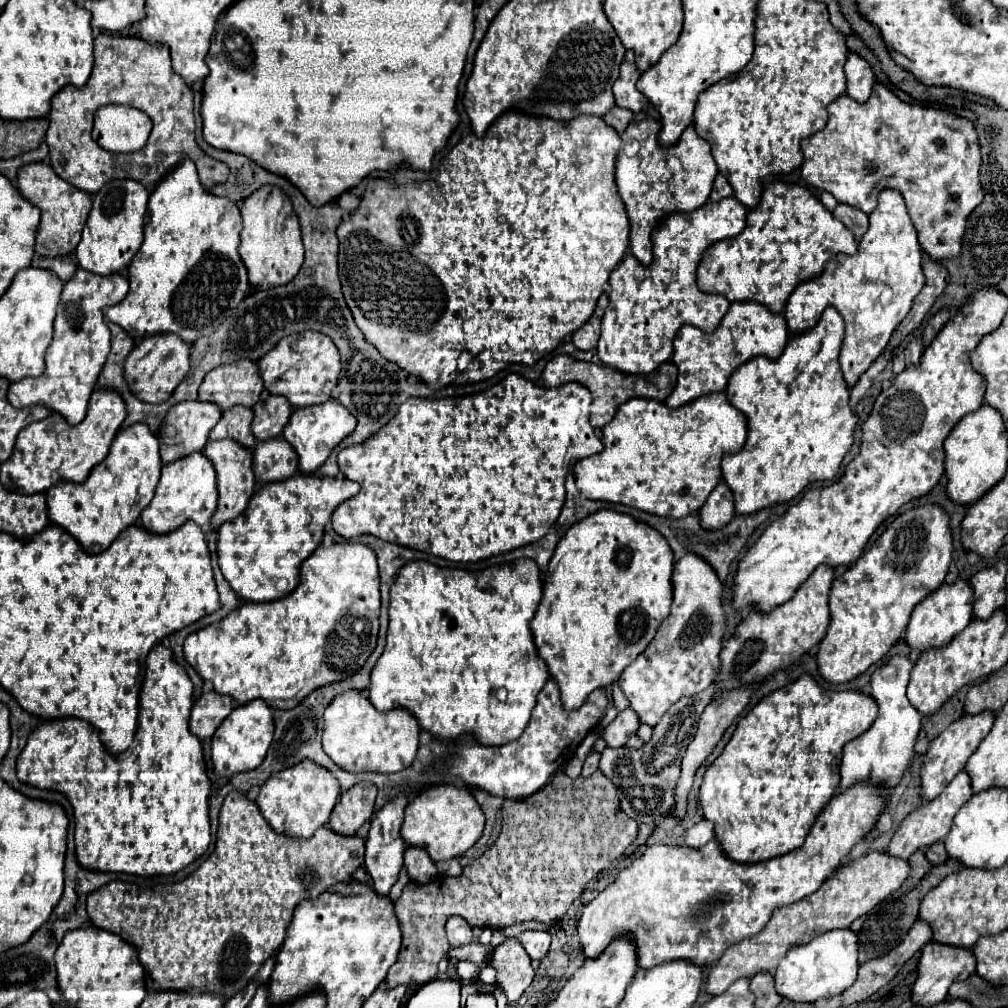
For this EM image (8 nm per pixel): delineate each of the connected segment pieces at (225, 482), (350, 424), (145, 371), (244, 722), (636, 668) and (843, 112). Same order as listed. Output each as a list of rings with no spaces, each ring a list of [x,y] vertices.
[[[217,440],[217,442],[209,442],[205,446],[205,456],[213,462],[213,468],[217,472],[217,494],[219,494],[219,502],[217,502],[217,514],[213,514],[213,522],[211,528],[217,530],[223,522],[229,522],[233,518],[237,518],[249,498],[255,492],[255,474],[251,468],[251,450],[245,450],[243,446],[237,446],[237,442],[233,440]]]
[[[329,400],[329,402],[319,404],[319,406],[309,406],[309,408],[303,408],[303,410],[295,410],[291,414],[287,426],[283,428],[283,438],[295,448],[295,452],[299,456],[299,470],[303,474],[315,474],[319,470],[319,466],[325,464],[331,450],[343,438],[347,438],[353,430],[355,430],[353,414],[347,408],[343,408],[337,400]]]
[[[155,334],[139,340],[139,344],[127,356],[123,372],[131,394],[135,394],[141,402],[149,404],[165,402],[189,372],[189,350],[191,346],[187,342],[181,342],[177,334]]]
[[[255,700],[245,706],[237,706],[223,720],[223,724],[217,728],[217,732],[211,738],[211,762],[213,762],[215,774],[219,774],[223,778],[231,778],[237,772],[257,768],[263,762],[267,748],[273,740],[273,730],[275,730],[273,710],[269,706],[265,706],[265,702]]]
[[[685,554],[673,568],[671,584],[673,602],[667,620],[659,626],[647,650],[619,676],[619,686],[637,712],[639,722],[651,728],[657,726],[661,716],[681,696],[695,696],[713,684],[723,648],[723,586],[713,568],[703,558],[697,558],[697,554]]]
[[[879,82],[873,86],[871,98],[865,104],[859,104],[847,94],[843,94],[833,100],[827,112],[827,126],[801,142],[801,150],[805,156],[805,162],[801,166],[803,180],[815,188],[833,194],[839,204],[855,206],[865,214],[871,214],[877,206],[879,196],[873,196],[873,190],[899,190],[905,198],[907,212],[913,220],[923,252],[937,262],[961,254],[961,238],[965,232],[967,218],[983,202],[985,196],[979,182],[981,152],[975,126],[969,120],[957,118],[955,114],[945,110],[923,108],[919,104],[905,104],[887,86]]]

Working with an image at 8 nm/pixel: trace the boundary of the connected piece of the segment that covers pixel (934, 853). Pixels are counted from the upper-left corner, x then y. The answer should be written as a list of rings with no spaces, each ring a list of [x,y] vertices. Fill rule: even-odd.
[[[937,842],[937,844],[929,846],[929,848],[927,848],[923,854],[925,854],[925,858],[927,858],[927,860],[929,860],[933,866],[947,862],[947,852],[945,852],[943,842]]]

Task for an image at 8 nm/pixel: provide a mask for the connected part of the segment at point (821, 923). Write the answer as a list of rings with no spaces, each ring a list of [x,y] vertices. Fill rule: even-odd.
[[[869,852],[867,856],[861,856],[857,862],[847,864],[845,868],[837,870],[831,878],[827,878],[821,884],[821,888],[809,898],[773,910],[769,922],[757,936],[745,938],[729,946],[729,950],[725,950],[725,954],[717,960],[717,964],[711,966],[705,984],[707,994],[717,996],[723,994],[739,978],[753,978],[759,972],[773,972],[789,948],[807,944],[817,934],[837,928],[849,928],[855,918],[867,914],[889,894],[899,890],[907,876],[909,876],[909,864],[885,852]]]

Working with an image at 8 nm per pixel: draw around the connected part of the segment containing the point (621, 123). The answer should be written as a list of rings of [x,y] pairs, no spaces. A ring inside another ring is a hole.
[[[613,106],[607,114],[605,114],[605,122],[609,124],[609,126],[613,126],[615,130],[617,130],[617,134],[623,134],[623,130],[627,128],[627,124],[629,124],[629,120],[633,118],[633,112],[629,112],[629,110],[625,110],[625,108],[619,108],[619,106]]]

